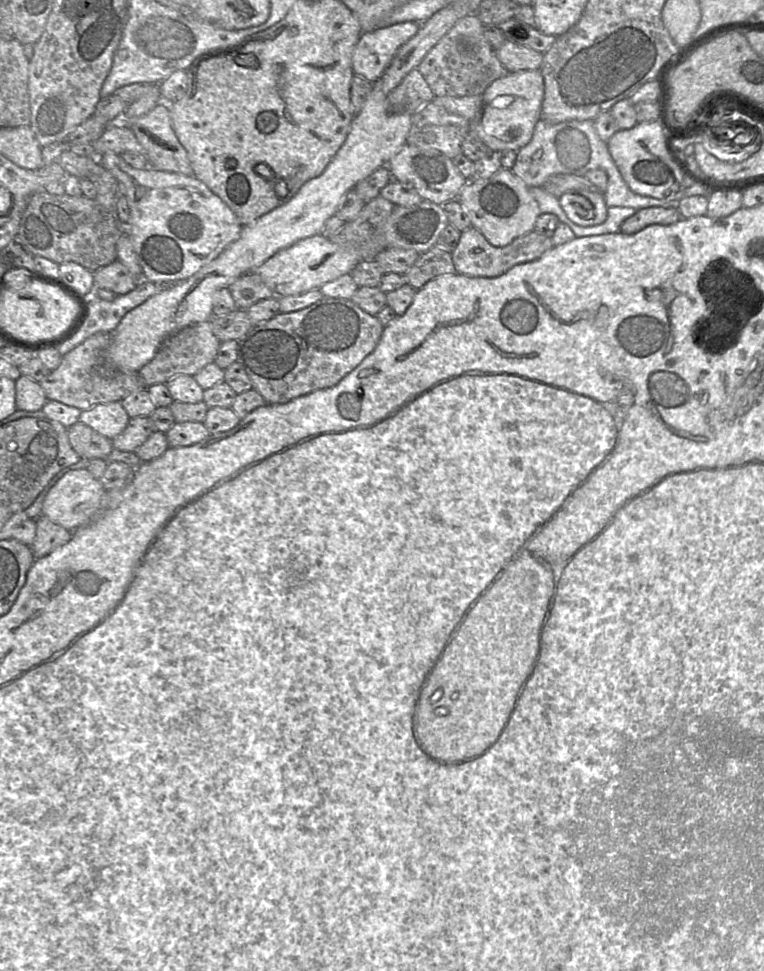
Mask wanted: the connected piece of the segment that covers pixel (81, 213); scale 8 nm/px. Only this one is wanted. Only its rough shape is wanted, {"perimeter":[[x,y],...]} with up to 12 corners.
{"perimeter":[[43,189],[14,240],[95,271],[124,226],[95,199]]}

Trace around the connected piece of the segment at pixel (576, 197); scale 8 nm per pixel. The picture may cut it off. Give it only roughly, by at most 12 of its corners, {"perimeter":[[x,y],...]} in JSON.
{"perimeter":[[570,190],[559,197],[566,216],[582,227],[607,218],[604,194]]}

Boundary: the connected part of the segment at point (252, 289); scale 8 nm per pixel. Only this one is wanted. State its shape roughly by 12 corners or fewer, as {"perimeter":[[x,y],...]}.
{"perimeter":[[241,276],[228,289],[240,310],[274,296],[261,277]]}

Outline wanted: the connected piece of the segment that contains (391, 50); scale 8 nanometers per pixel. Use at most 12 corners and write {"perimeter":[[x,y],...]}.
{"perimeter":[[406,21],[362,32],[352,69],[381,78],[420,24]]}

